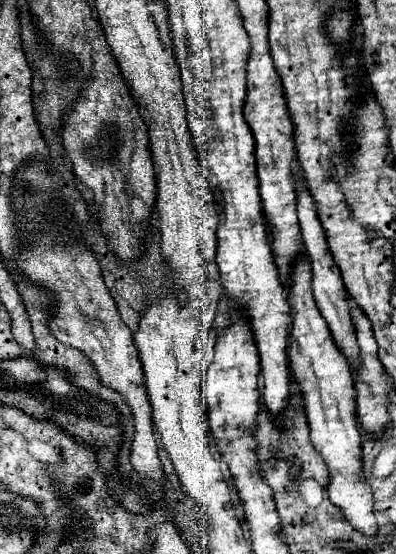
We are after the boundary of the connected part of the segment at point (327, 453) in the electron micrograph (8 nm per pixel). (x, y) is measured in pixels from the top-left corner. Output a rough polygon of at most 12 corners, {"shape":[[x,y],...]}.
{"shape":[[294,264],[290,364],[328,498],[354,530],[378,534],[362,474],[356,390]]}

